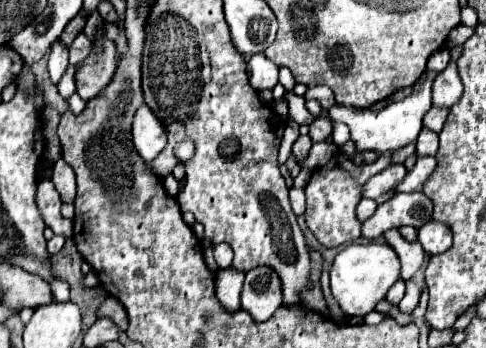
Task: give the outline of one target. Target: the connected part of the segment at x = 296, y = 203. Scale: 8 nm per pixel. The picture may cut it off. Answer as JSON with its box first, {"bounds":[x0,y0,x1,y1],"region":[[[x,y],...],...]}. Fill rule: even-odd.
{"bounds":[290,188,306,214],"region":[[[290,188],[290,206],[294,214],[304,214],[306,210],[306,198],[304,198],[304,188]]]}

